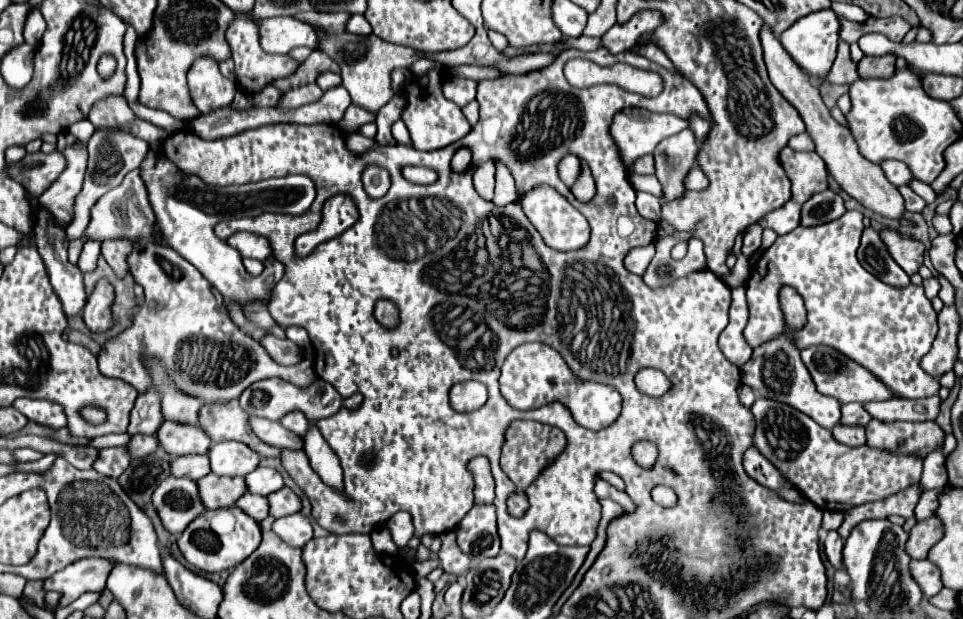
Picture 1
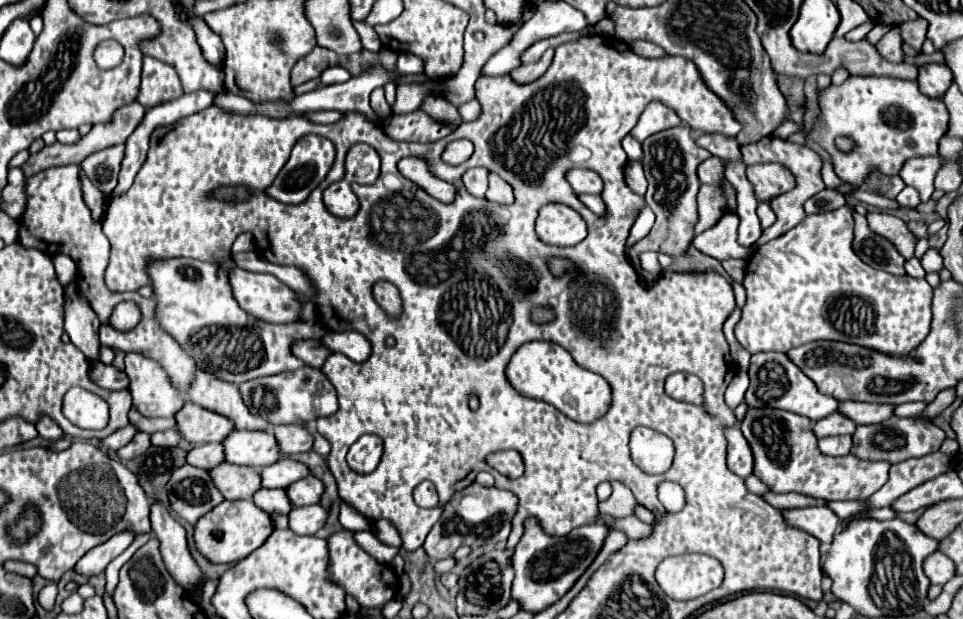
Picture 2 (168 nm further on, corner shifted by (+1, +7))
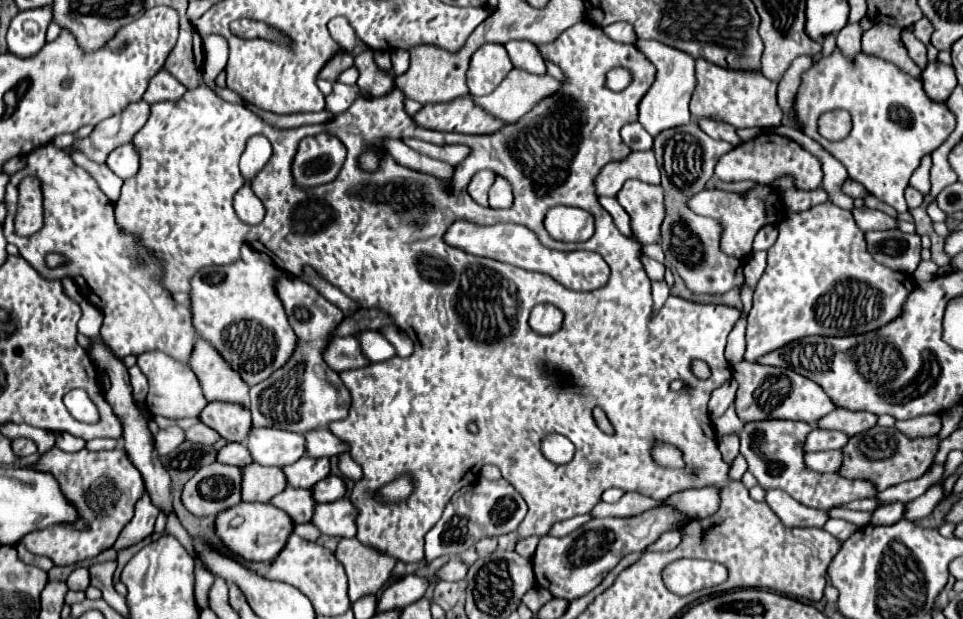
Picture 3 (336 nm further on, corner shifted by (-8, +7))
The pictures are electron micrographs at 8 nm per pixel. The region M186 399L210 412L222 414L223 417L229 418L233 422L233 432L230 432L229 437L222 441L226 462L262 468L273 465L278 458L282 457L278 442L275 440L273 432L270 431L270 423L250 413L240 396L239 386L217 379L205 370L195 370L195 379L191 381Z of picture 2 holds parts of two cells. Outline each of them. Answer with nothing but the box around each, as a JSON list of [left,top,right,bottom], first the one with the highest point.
[[186,370,271,431],[222,430,282,468]]

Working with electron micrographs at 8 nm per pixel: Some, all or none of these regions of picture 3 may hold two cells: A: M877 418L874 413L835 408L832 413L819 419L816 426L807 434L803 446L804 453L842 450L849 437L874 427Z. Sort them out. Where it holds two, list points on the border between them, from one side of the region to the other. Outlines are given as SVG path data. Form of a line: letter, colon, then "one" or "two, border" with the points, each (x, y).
A: two, border (815, 427), (838, 430), (844, 432), (848, 437)

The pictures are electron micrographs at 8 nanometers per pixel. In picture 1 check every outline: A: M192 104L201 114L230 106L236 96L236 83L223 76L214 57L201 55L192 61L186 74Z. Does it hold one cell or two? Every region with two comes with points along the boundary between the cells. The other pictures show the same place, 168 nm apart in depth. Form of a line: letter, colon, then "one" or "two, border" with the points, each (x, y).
A: one

